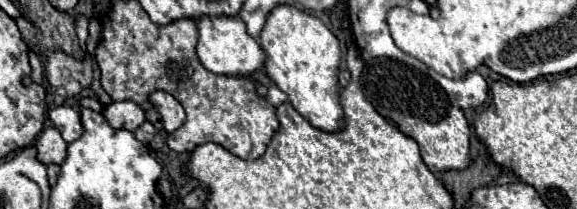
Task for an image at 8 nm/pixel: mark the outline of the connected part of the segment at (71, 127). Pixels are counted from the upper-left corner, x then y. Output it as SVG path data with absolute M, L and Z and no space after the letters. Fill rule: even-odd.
M54 107L48 111L48 119L52 121L52 125L60 131L62 139L66 143L76 141L82 135L82 123L80 123L80 115L76 109L72 107Z

